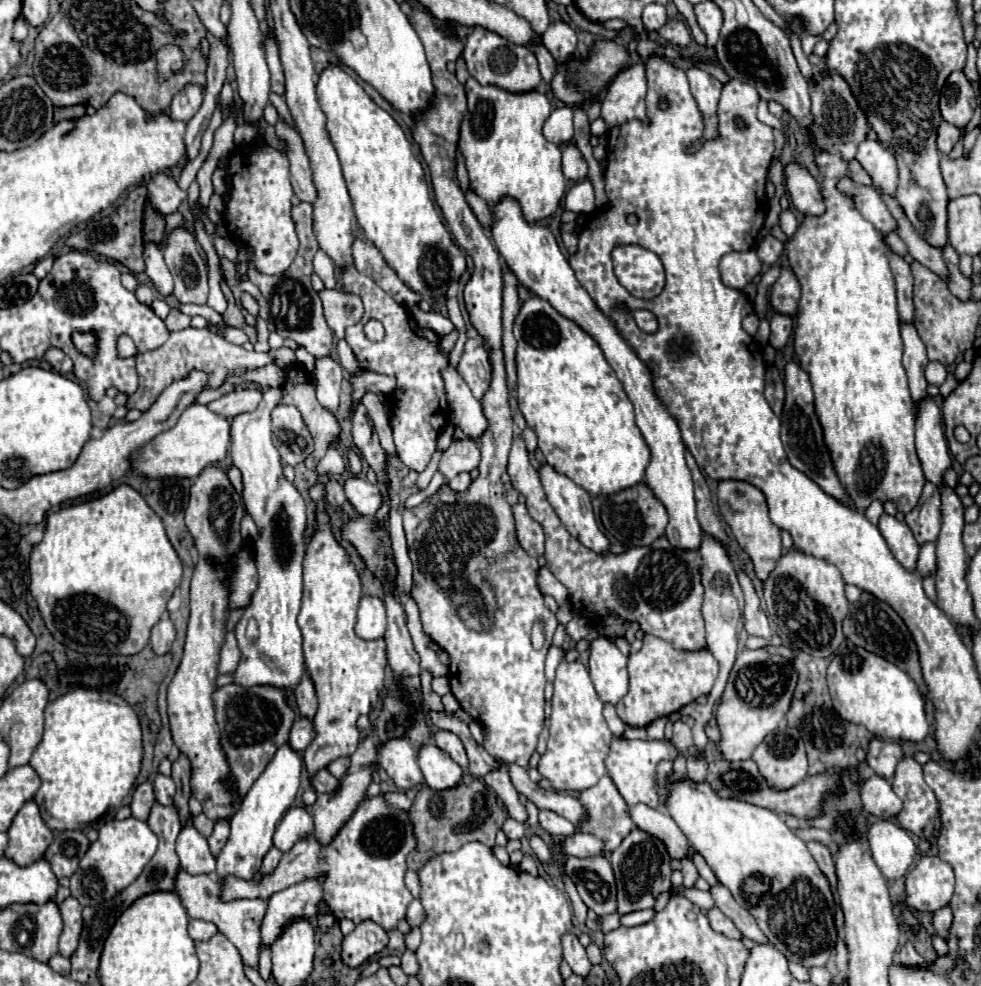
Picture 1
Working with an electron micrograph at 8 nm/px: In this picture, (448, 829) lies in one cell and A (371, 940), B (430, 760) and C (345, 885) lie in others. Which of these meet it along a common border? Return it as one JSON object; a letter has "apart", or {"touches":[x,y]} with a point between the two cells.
{"A":"apart","B":{"touches":[445,787]},"C":{"touches":[413,836]}}

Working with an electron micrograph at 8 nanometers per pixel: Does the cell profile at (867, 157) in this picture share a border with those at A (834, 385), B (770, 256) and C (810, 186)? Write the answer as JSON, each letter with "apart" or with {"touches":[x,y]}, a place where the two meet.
{"A":{"touches":[856,147]},"B":"apart","C":"apart"}

